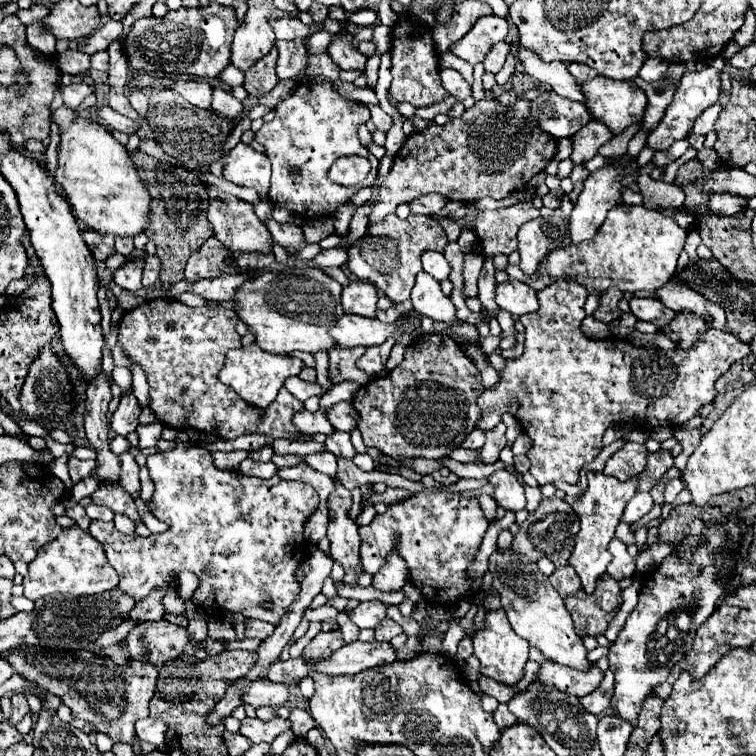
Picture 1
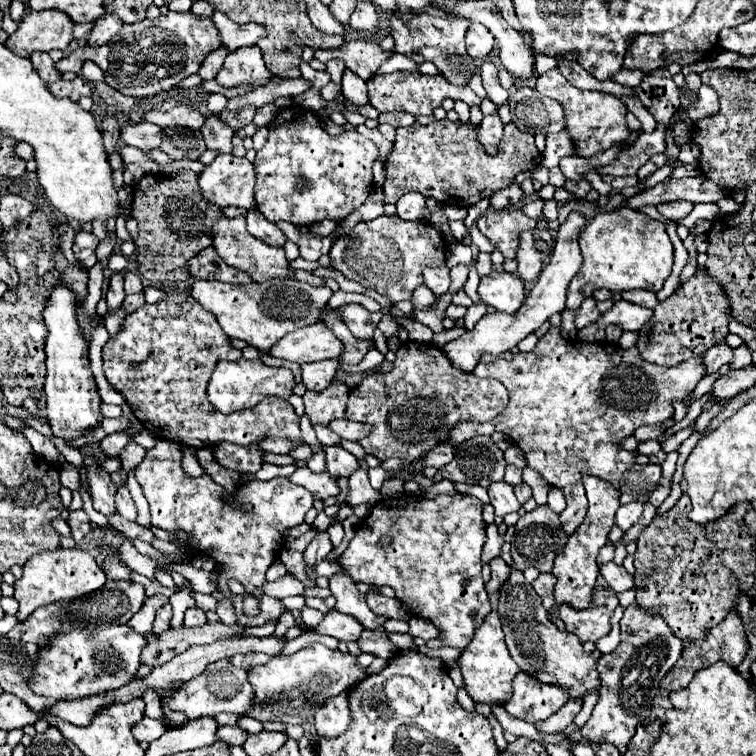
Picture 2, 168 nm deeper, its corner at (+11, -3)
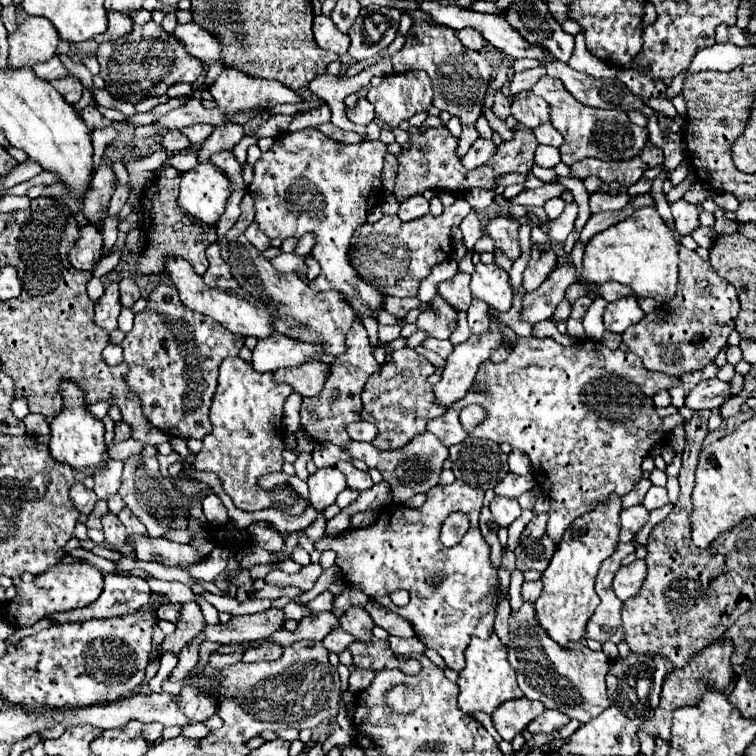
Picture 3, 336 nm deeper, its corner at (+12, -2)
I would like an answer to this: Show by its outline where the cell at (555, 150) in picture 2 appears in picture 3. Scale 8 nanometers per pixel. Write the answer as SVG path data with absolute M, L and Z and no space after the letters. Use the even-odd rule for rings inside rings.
M546 123L546 125L540 125L540 127L536 127L536 129L532 129L534 131L534 135L536 135L536 139L538 139L538 143L544 143L544 145L552 145L552 147L560 147L560 143L562 143L562 139L560 139L560 133L550 125L550 123Z

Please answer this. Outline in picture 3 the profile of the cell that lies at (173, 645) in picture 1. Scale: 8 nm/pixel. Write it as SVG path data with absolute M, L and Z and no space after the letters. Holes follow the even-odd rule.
M268 609L262 613L232 617L228 623L206 625L204 633L208 641L216 643L244 643L244 641L262 641L274 631L284 629L284 611Z

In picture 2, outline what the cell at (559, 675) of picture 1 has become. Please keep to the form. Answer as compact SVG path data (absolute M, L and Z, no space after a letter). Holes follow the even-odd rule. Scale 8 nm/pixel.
M519 672L513 680L513 696L505 704L507 712L525 722L541 722L561 708L569 700L569 690L557 688L557 684L543 684L525 672Z

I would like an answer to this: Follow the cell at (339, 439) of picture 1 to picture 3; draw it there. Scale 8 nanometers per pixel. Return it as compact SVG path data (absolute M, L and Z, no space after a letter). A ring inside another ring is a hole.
M342 461L342 463L338 463L336 467L346 475L350 489L364 491L364 489L370 489L370 487L374 485L368 471L360 471L360 469L356 469L352 463L348 463L348 461Z

